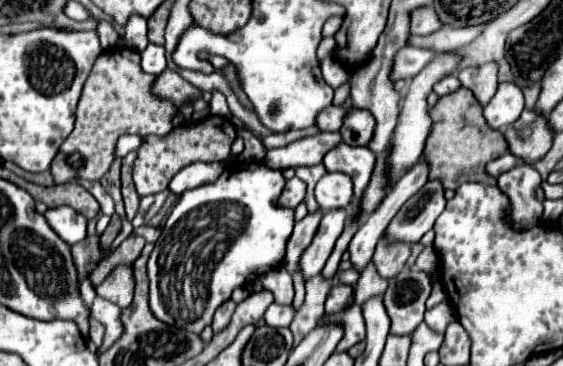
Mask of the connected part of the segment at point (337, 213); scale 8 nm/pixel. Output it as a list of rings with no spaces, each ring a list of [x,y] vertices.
[[[332,209],[324,213],[312,243],[306,247],[306,251],[300,255],[300,261],[298,261],[298,269],[304,281],[312,279],[324,269],[324,263],[330,257],[334,243],[344,229],[346,219],[348,219],[348,213],[344,209]]]

